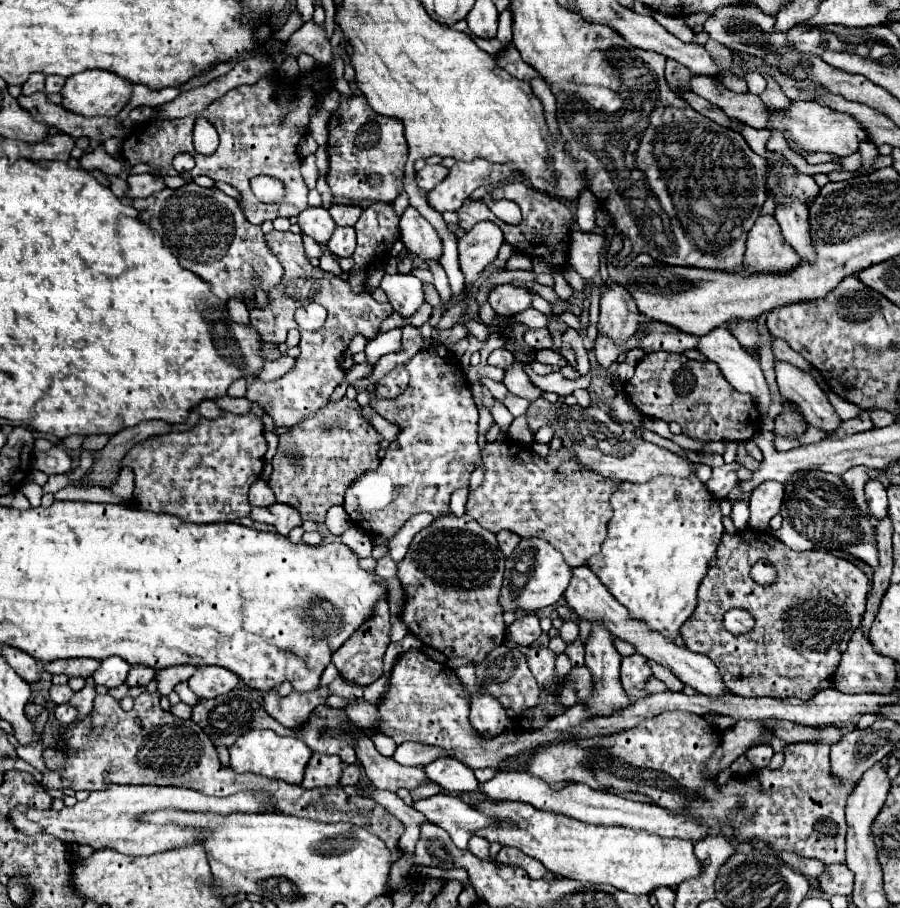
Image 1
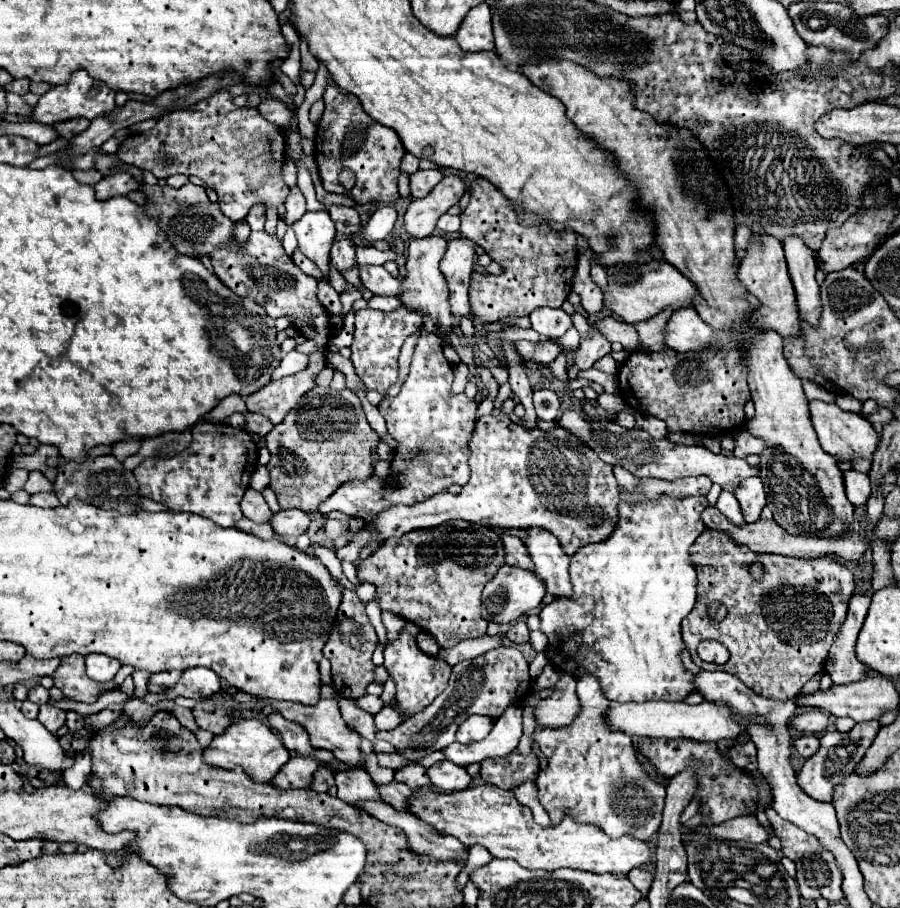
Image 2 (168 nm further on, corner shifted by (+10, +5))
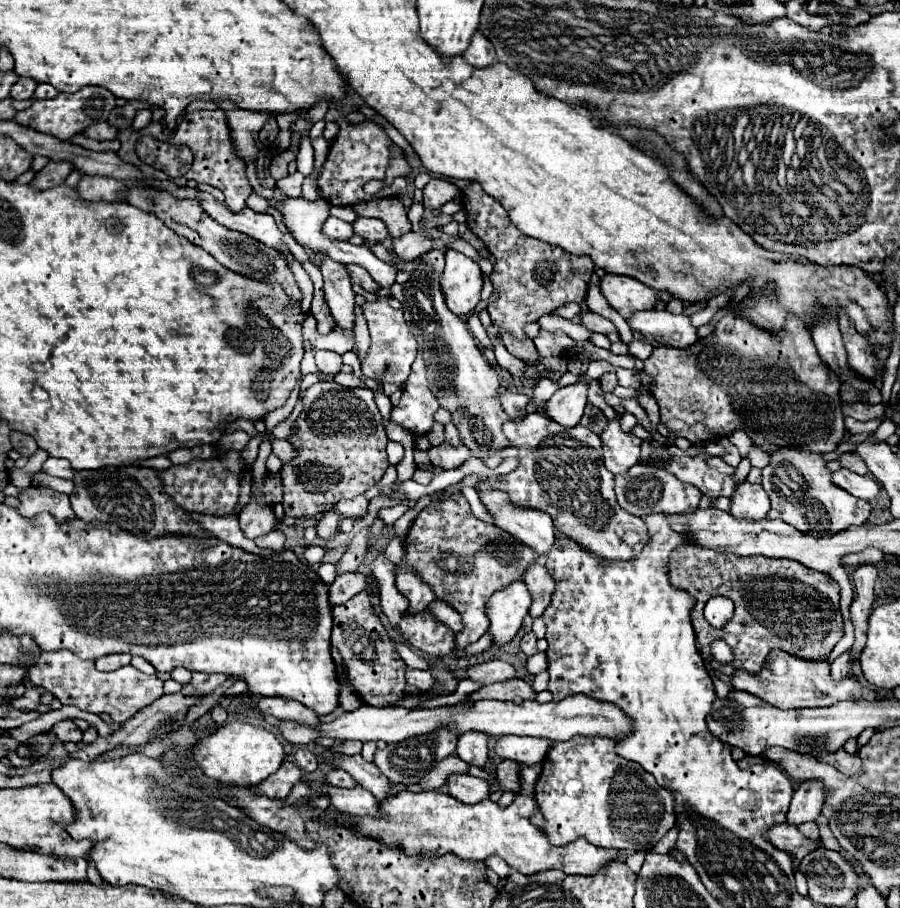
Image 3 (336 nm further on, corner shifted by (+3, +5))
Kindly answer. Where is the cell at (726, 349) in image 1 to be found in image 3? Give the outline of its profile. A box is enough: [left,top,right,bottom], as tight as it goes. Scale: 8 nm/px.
[629,309,699,349]

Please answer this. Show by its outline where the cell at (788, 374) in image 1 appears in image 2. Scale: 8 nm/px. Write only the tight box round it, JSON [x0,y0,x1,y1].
[810,401,880,461]

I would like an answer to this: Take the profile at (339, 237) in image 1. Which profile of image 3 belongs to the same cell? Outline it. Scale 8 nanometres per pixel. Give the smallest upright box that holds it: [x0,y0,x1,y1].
[347,265,379,291]

